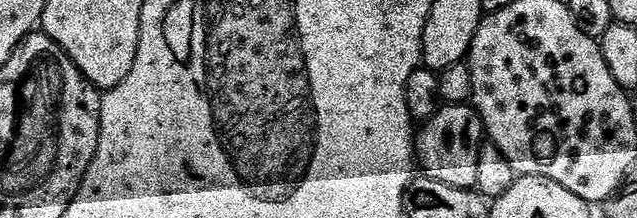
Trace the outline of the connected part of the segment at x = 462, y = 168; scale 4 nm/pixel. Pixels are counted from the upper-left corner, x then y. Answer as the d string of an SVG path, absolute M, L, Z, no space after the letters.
M472 104L450 105L438 108L432 117L420 126L415 137L415 149L434 165L432 176L438 177L449 185L458 185L461 189L469 189L477 184L479 175L479 151L487 134L481 116Z

